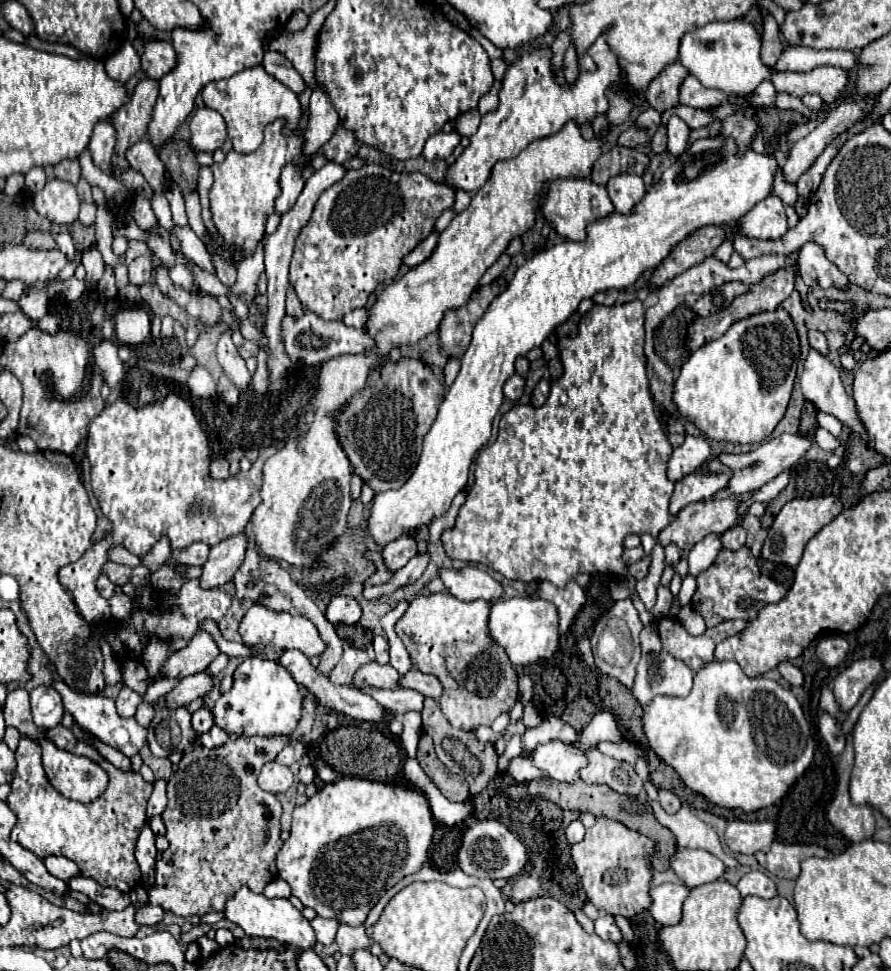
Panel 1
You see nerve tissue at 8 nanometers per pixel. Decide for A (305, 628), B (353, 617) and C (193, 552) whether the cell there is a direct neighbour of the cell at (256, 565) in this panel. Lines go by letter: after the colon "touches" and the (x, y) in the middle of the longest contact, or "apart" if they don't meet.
A: touches (295, 615)
B: touches (328, 619)
C: apart

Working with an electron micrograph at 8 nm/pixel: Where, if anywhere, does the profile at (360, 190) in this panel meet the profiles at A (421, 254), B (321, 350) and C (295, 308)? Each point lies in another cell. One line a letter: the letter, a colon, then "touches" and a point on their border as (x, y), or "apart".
A: touches (415, 247)
B: touches (322, 318)
C: touches (296, 295)

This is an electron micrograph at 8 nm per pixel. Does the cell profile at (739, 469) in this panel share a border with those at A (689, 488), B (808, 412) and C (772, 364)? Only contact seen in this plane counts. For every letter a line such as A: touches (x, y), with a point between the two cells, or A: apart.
A: touches (726, 467)
B: touches (805, 436)
C: touches (760, 442)

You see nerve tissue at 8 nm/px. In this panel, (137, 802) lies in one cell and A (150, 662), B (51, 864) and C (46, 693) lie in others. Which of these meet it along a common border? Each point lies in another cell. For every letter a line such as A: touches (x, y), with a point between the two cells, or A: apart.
A: apart
B: touches (67, 858)
C: touches (52, 727)

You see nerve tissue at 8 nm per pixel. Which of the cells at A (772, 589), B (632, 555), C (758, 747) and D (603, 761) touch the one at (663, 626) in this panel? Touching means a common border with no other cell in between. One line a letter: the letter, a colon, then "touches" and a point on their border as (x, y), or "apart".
A: touches (726, 619)
B: apart
C: touches (702, 666)
D: apart

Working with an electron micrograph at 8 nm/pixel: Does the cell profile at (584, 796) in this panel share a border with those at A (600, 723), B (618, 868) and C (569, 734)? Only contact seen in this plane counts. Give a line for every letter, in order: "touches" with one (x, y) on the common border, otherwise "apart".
A: apart
B: touches (636, 831)
C: apart

